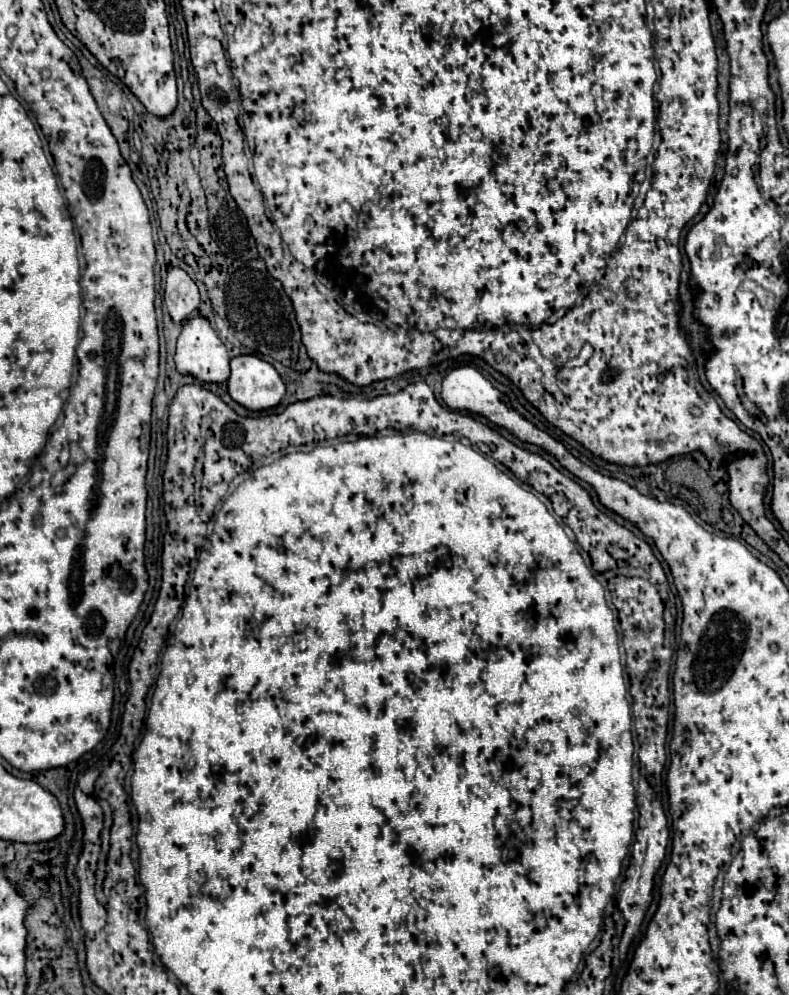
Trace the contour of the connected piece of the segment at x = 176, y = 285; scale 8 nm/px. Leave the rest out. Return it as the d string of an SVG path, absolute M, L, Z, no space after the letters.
M180 268L170 270L166 278L164 304L168 308L172 322L182 322L198 310L198 304L200 304L198 288L184 270Z

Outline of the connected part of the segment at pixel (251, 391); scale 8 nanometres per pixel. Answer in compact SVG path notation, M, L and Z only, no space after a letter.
M238 356L230 360L230 368L228 394L244 408L270 410L284 398L286 386L272 364L256 356Z

